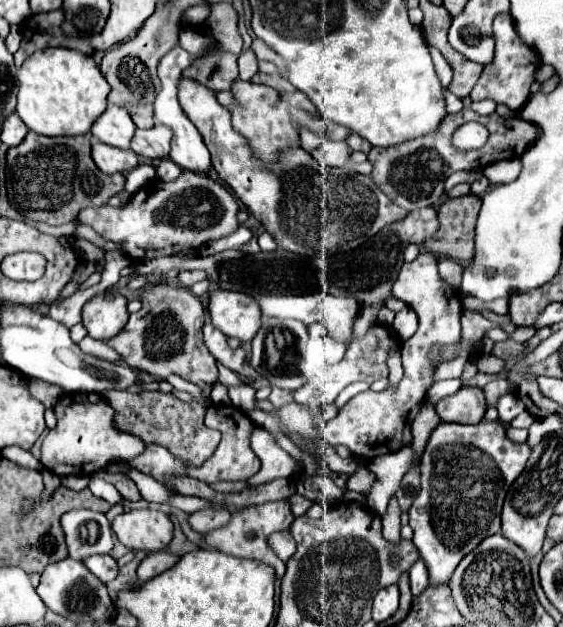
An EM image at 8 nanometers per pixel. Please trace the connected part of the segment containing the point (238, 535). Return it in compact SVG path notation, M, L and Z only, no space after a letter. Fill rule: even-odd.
M288 499L270 501L270 503L262 503L262 505L250 505L250 507L244 507L240 511L234 511L228 525L224 525L222 529L214 529L214 531L206 533L204 541L208 543L208 547L230 553L234 557L260 559L260 561L268 563L268 565L274 567L276 576L281 580L285 574L286 564L276 557L276 553L268 545L268 537L276 531L288 529L292 525L292 521L294 521L294 515L290 511L290 501Z

